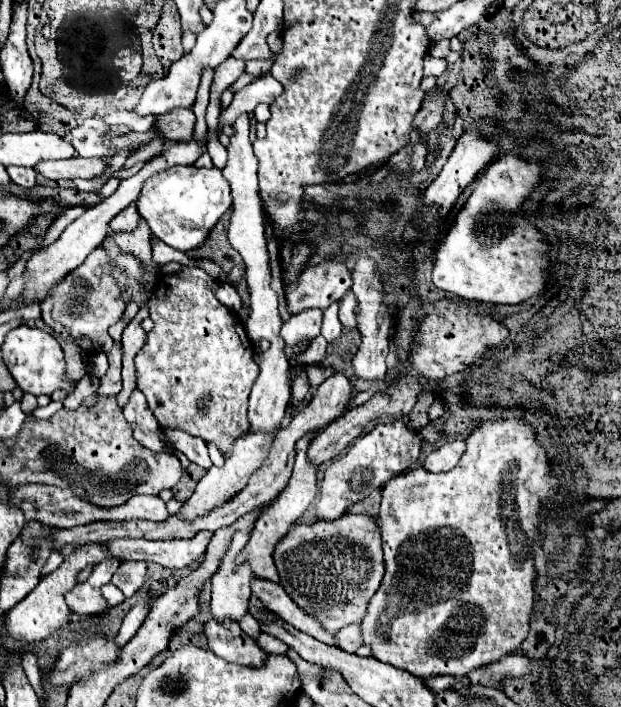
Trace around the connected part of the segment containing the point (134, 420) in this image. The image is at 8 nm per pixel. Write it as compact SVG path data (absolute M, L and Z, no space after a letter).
M139 390L133 392L133 396L131 396L129 404L125 406L123 414L125 414L125 420L129 422L129 426L133 428L133 436L135 436L145 448L149 448L149 450L153 450L153 452L171 452L171 454L177 454L177 458L181 460L183 466L189 464L189 460L185 460L185 456L181 456L179 452L175 452L175 450L171 450L171 448L165 446L165 442L163 442L163 432L159 430L161 426L159 426L159 422L155 420L155 416L149 412L149 406L147 406L147 402L145 402L145 396L143 396Z

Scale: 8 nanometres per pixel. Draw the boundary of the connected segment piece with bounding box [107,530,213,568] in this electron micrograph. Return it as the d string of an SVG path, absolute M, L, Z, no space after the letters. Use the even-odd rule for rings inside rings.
M201 530L197 536L189 540L171 540L171 542L123 538L109 542L107 548L113 552L113 556L121 560L143 560L143 562L157 562L165 568L185 568L205 552L211 536L213 532Z

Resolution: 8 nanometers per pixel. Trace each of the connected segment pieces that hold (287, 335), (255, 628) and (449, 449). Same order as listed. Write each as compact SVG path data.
M311 308L297 316L291 316L281 328L281 338L285 340L285 344L297 344L303 338L313 340L319 336L321 320L323 320L323 312L317 308Z
M247 614L243 620L239 620L239 626L241 626L241 630L243 630L245 634L249 634L251 638L257 638L257 636L261 634L261 628L259 628L257 620L255 620L251 614Z
M463 440L447 442L447 444L443 444L438 450L431 452L425 458L423 466L431 472L449 471L458 464L463 450L465 450L465 442Z

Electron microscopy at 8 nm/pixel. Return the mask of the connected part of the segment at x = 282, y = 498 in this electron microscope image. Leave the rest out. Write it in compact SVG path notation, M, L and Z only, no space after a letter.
M319 430L307 432L305 436L301 436L297 440L297 458L295 458L295 468L293 468L293 476L287 482L287 486L279 492L277 500L273 506L269 506L257 520L255 530L249 538L249 544L245 546L245 552L241 552L241 556L237 556L237 564L249 564L253 568L253 576L263 578L263 580L273 580L279 584L277 580L277 568L273 562L273 548L279 544L279 540L283 540L283 536L289 532L289 528L293 528L293 524L297 522L297 518L303 516L303 512L309 508L309 504L315 500L317 494L317 466L309 462L307 458L307 448L309 442L315 440L315 436L319 434Z

